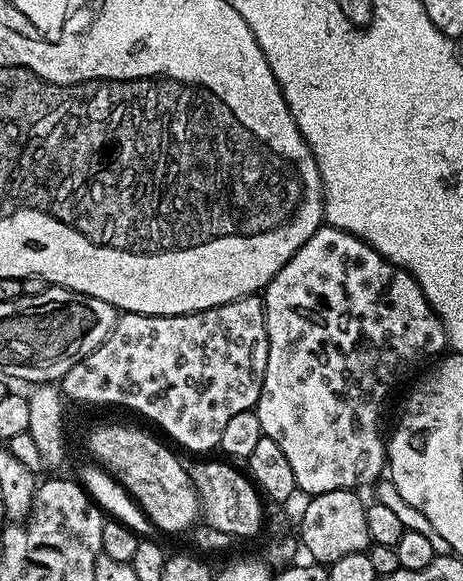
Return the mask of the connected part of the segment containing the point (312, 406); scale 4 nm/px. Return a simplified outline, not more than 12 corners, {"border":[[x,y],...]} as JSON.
{"border":[[322,225],[263,298],[255,408],[298,492],[376,484],[447,347],[423,289]]}

